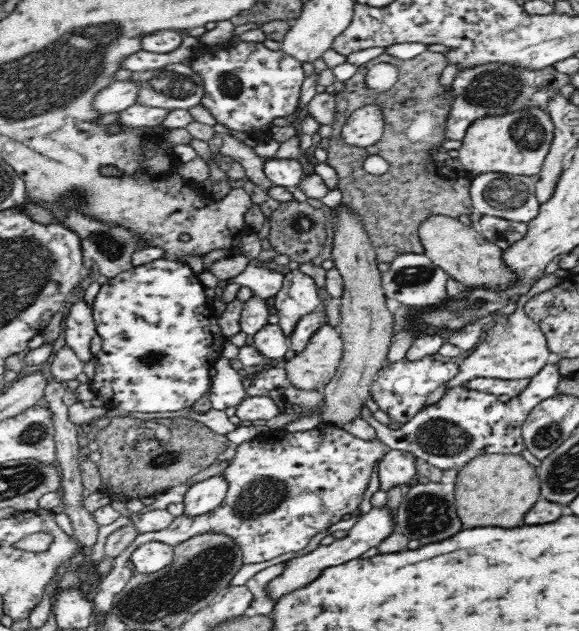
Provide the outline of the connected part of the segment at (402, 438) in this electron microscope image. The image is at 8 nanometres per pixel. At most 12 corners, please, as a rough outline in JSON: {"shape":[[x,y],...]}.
{"shape":[[553,357],[507,403],[462,383],[396,430],[364,402],[388,447],[442,470],[526,451],[522,425],[558,393]]}

